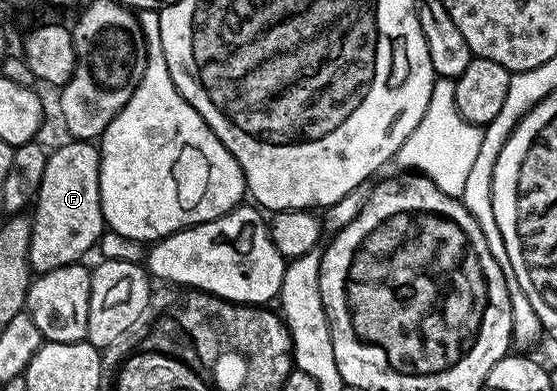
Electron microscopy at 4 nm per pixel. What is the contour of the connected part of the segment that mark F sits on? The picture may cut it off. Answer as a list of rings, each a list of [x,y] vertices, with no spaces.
[[[89,141],[67,142],[47,156],[42,179],[36,185],[38,202],[34,205],[35,221],[30,225],[30,253],[70,253],[69,260],[78,263],[93,245],[95,248],[99,244],[104,233],[98,182],[100,153]]]

